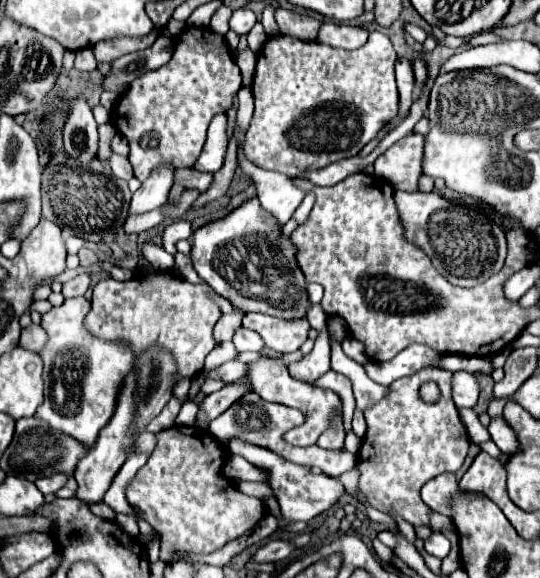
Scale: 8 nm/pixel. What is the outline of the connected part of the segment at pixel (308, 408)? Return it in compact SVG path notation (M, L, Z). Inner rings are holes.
M261 357L253 363L247 363L245 381L251 387L251 391L257 393L261 399L277 401L277 403L283 403L287 407L295 407L305 415L305 423L309 423L309 431L289 431L285 435L285 441L291 445L315 445L319 435L329 427L329 419L333 417L335 409L341 407L341 399L333 391L327 391L321 387L311 387L307 383L299 383L297 379L293 379L287 373L287 367L279 359Z

